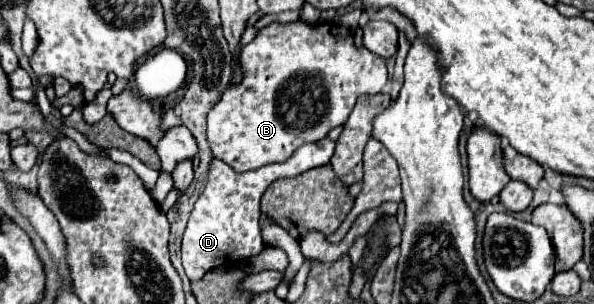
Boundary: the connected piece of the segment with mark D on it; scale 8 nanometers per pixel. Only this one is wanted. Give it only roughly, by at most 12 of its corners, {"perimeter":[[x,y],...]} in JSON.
{"perimeter":[[334,142],[242,174],[212,158],[182,238],[196,282],[260,254],[260,198],[328,164]]}

